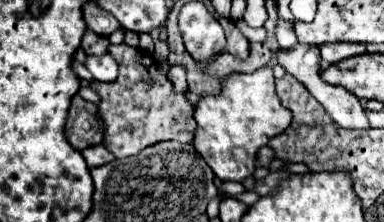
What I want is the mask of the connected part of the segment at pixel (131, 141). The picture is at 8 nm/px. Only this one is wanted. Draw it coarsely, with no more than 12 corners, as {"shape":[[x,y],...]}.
{"shape":[[109,45],[119,65],[101,95],[103,145],[131,157],[191,143],[193,105],[155,61]]}

